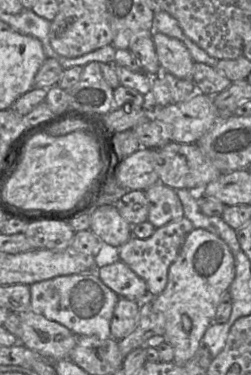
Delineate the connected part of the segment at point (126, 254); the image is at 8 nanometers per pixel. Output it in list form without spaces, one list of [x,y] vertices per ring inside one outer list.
[[[183,216],[166,225],[156,228],[154,233],[146,238],[139,239],[132,236],[118,249],[119,259],[141,277],[147,286],[148,295],[156,297],[163,292],[168,281],[168,270],[177,258],[186,236],[194,229],[192,222]]]

